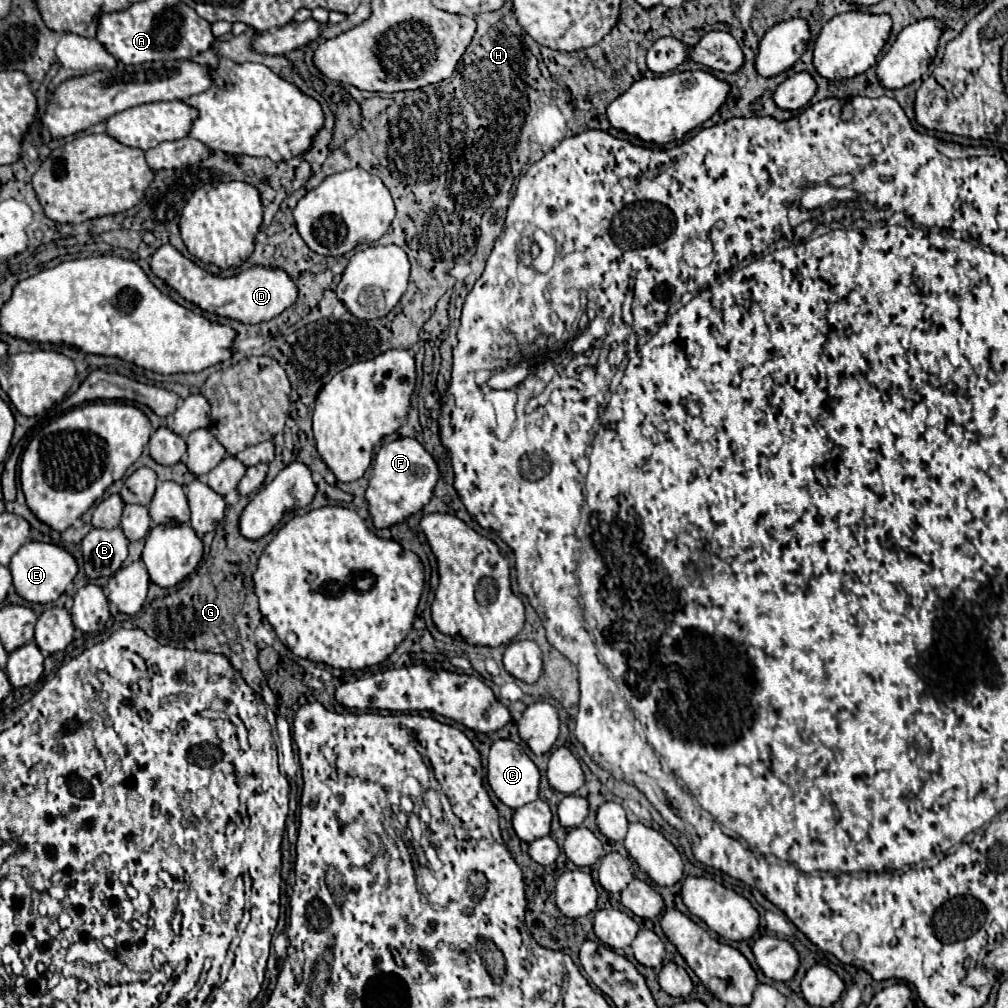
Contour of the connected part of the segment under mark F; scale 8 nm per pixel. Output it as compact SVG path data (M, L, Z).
M397 438L389 444L383 444L375 456L373 476L365 494L375 528L389 528L419 512L431 500L437 480L437 462L415 438Z

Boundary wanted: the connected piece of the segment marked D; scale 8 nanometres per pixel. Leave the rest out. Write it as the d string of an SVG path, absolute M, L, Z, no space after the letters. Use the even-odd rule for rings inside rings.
M171 244L159 246L153 252L149 266L157 278L165 280L165 284L171 286L173 290L177 290L181 294L181 298L185 298L187 302L199 306L205 312L211 312L211 314L217 314L223 318L233 318L243 324L259 324L259 322L271 320L297 300L297 286L289 278L289 274L283 270L253 266L253 268L249 268L241 274L235 274L231 278L221 278L221 276L213 276L213 274L205 272L195 262L187 260Z

